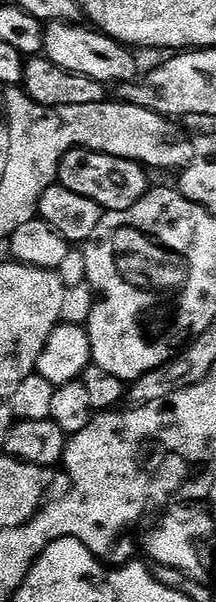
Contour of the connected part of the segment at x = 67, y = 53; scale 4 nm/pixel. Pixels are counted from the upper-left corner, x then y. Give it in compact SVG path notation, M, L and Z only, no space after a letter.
M51 21L45 24L43 55L55 62L55 66L71 70L71 74L87 74L87 78L95 78L106 86L128 84L138 79L137 60L129 52L132 51L126 45L106 36L93 26L67 21Z

